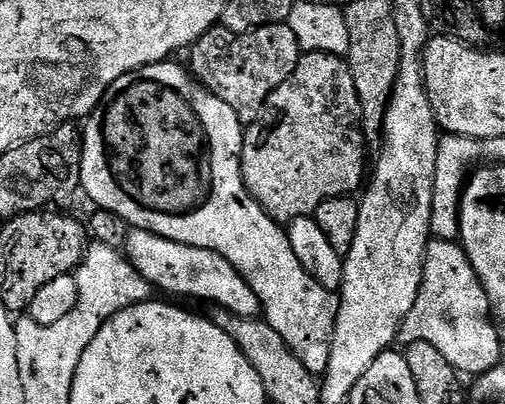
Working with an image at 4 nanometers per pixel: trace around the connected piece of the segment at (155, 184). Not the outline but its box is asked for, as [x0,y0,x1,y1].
[80,61,338,377]

